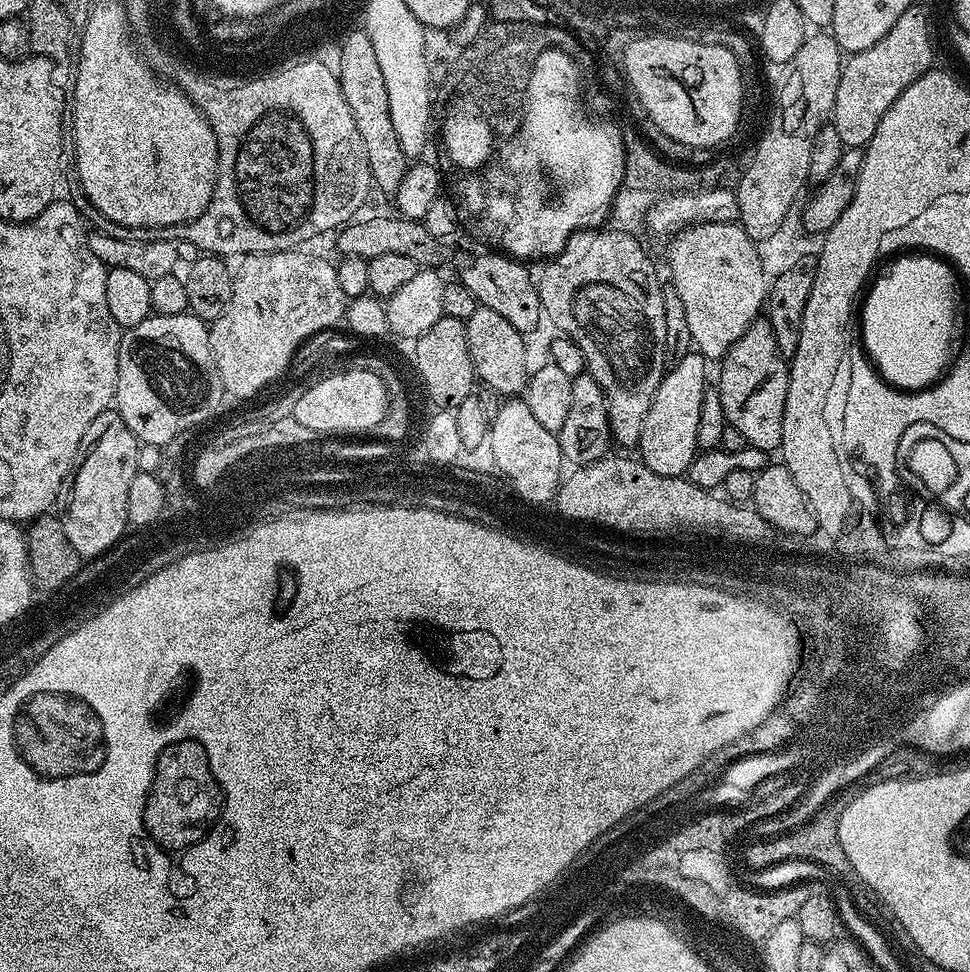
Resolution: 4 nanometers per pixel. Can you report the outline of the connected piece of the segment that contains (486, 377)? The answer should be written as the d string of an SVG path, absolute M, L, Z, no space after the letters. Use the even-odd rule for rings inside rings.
M477 306L466 322L466 338L477 381L483 387L496 391L501 398L519 397L525 391L530 375L528 348L524 345L525 333L514 330L514 326L510 326L502 314Z

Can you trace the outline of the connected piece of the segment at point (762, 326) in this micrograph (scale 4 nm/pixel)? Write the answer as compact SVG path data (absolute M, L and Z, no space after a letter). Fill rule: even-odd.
M767 319L755 320L746 334L742 334L742 338L728 348L720 366L718 387L728 426L741 432L749 446L769 454L775 453L782 442L782 418L786 410L790 364L778 350L774 330Z

